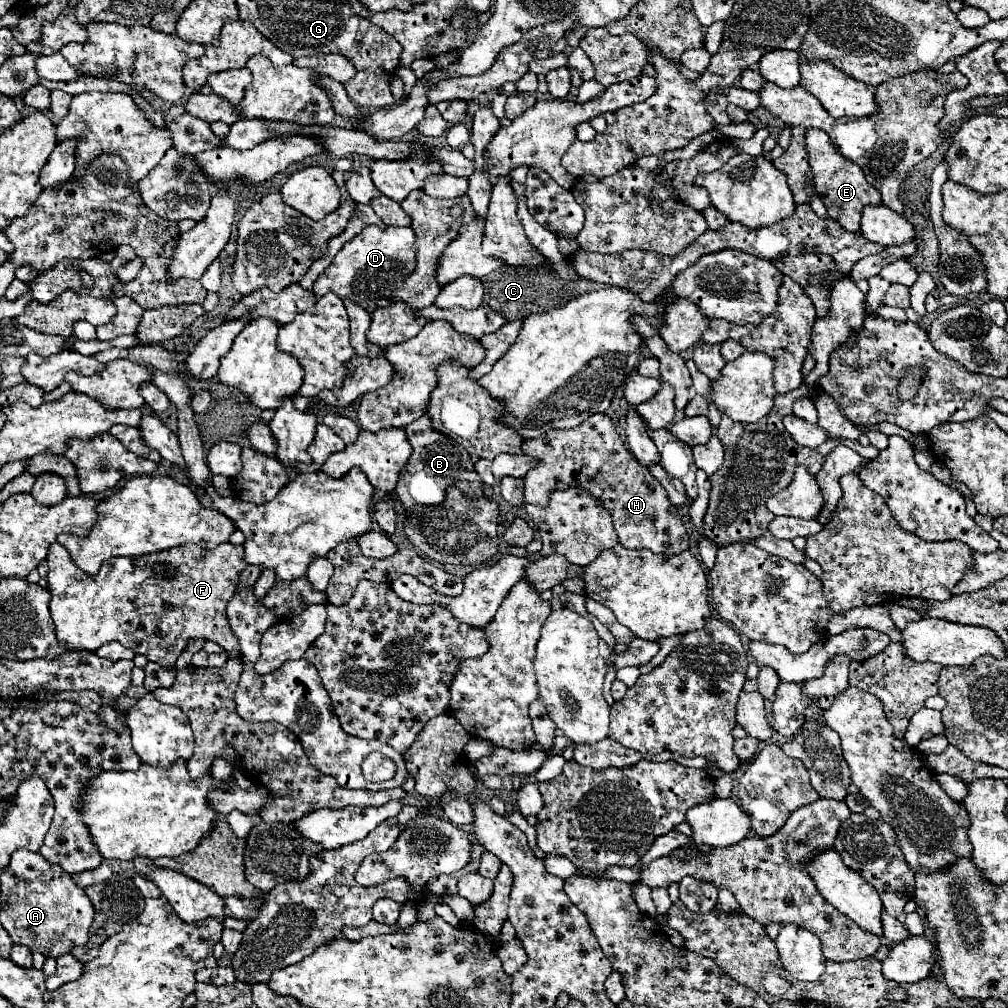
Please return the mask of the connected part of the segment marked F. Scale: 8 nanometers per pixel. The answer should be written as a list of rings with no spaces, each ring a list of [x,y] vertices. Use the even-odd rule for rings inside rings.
[[[53,543],[47,553],[47,565],[47,591],[51,593],[49,611],[55,625],[57,641],[63,643],[67,649],[97,651],[103,643],[119,641],[135,653],[145,655],[149,661],[171,669],[175,667],[175,661],[185,649],[187,641],[203,637],[219,643],[229,657],[239,657],[239,639],[229,627],[225,605],[237,589],[241,571],[247,567],[247,563],[243,561],[243,545],[221,543],[215,549],[181,545],[143,557],[115,557],[111,561],[105,561],[97,575],[89,577],[83,571],[75,569],[75,563],[69,559],[69,553],[63,545]]]

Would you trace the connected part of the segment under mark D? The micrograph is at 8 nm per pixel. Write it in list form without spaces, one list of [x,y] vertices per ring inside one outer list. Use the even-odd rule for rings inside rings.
[[[377,225],[365,227],[355,239],[343,245],[335,255],[333,263],[317,277],[311,291],[315,297],[333,291],[341,299],[351,299],[359,305],[367,301],[377,301],[379,297],[389,297],[395,289],[403,287],[403,281],[415,269],[415,233],[411,227],[385,227],[381,231]]]

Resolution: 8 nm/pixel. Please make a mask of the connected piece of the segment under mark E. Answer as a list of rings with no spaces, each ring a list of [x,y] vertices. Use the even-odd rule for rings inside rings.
[[[807,129],[805,133],[805,149],[809,157],[811,171],[815,175],[815,189],[821,201],[827,207],[827,213],[831,219],[835,219],[843,229],[847,231],[859,231],[861,225],[861,211],[865,205],[879,205],[881,197],[879,191],[867,183],[863,171],[857,163],[849,161],[835,149],[835,145],[829,141],[829,135],[821,129]]]

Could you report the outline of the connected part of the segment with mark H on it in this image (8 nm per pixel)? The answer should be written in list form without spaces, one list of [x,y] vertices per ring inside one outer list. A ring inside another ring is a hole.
[[[595,413],[573,429],[553,429],[537,439],[523,441],[521,449],[525,455],[539,459],[539,465],[523,477],[525,503],[547,505],[555,489],[579,485],[587,493],[593,493],[603,509],[611,513],[615,533],[623,547],[649,549],[661,555],[677,555],[689,549],[685,525],[677,509],[671,507],[665,489],[647,467],[635,461],[605,413]]]

